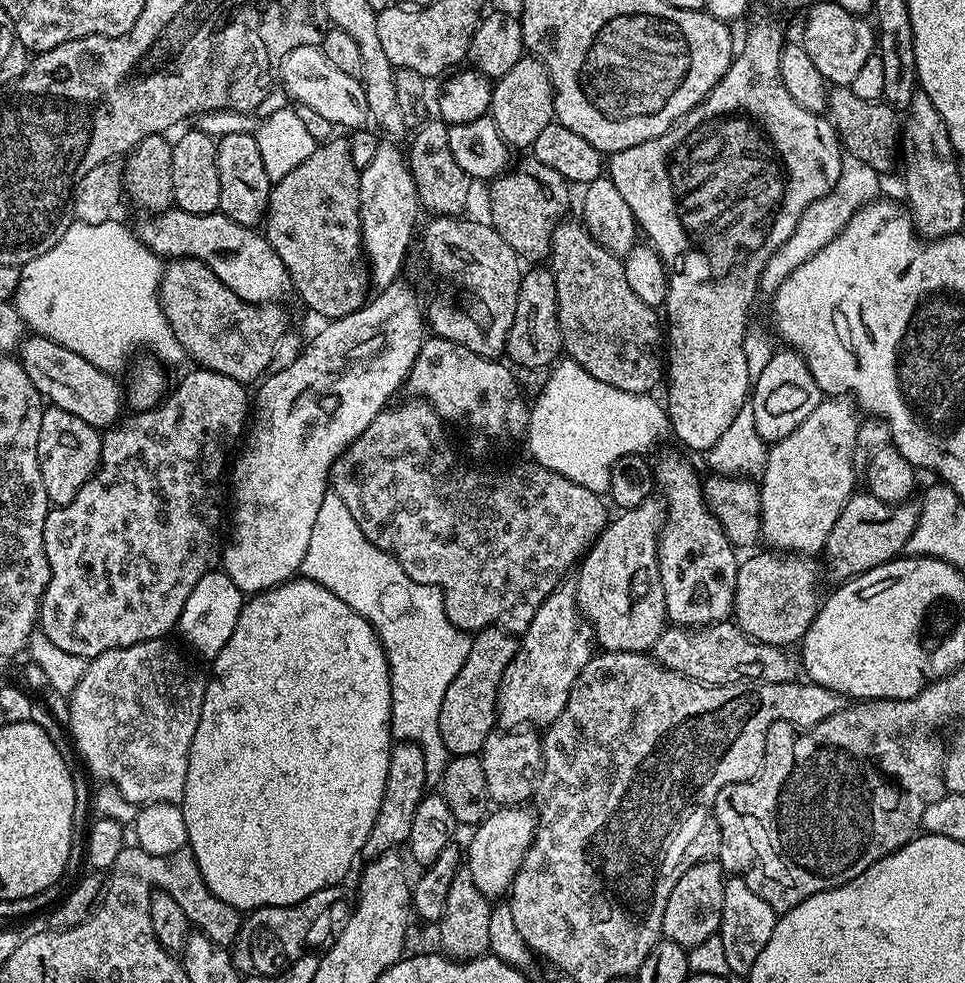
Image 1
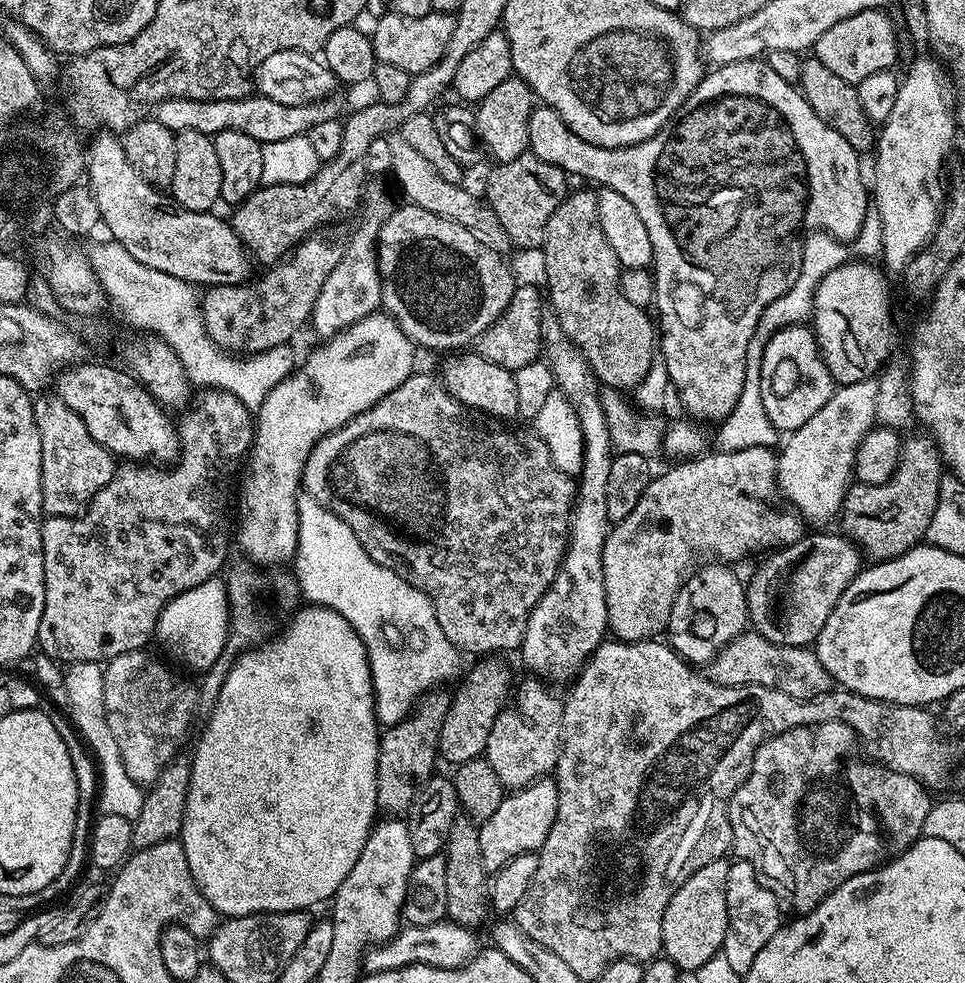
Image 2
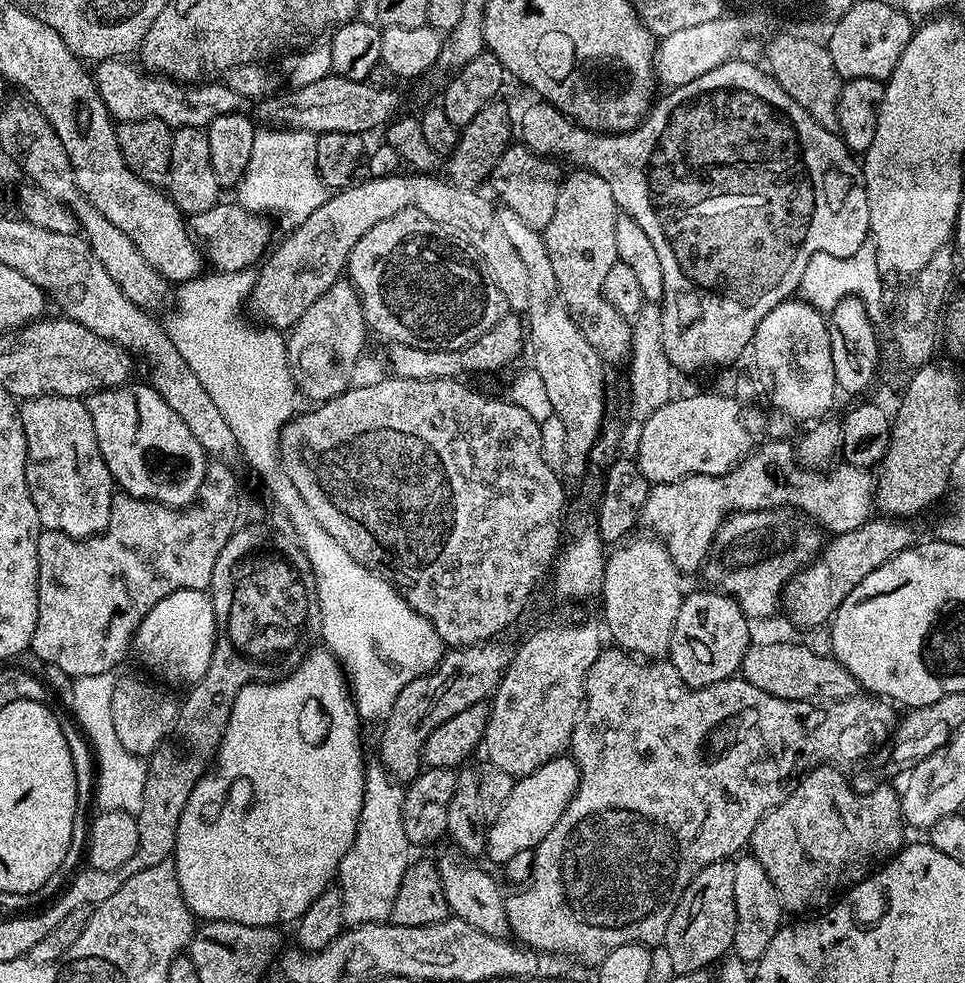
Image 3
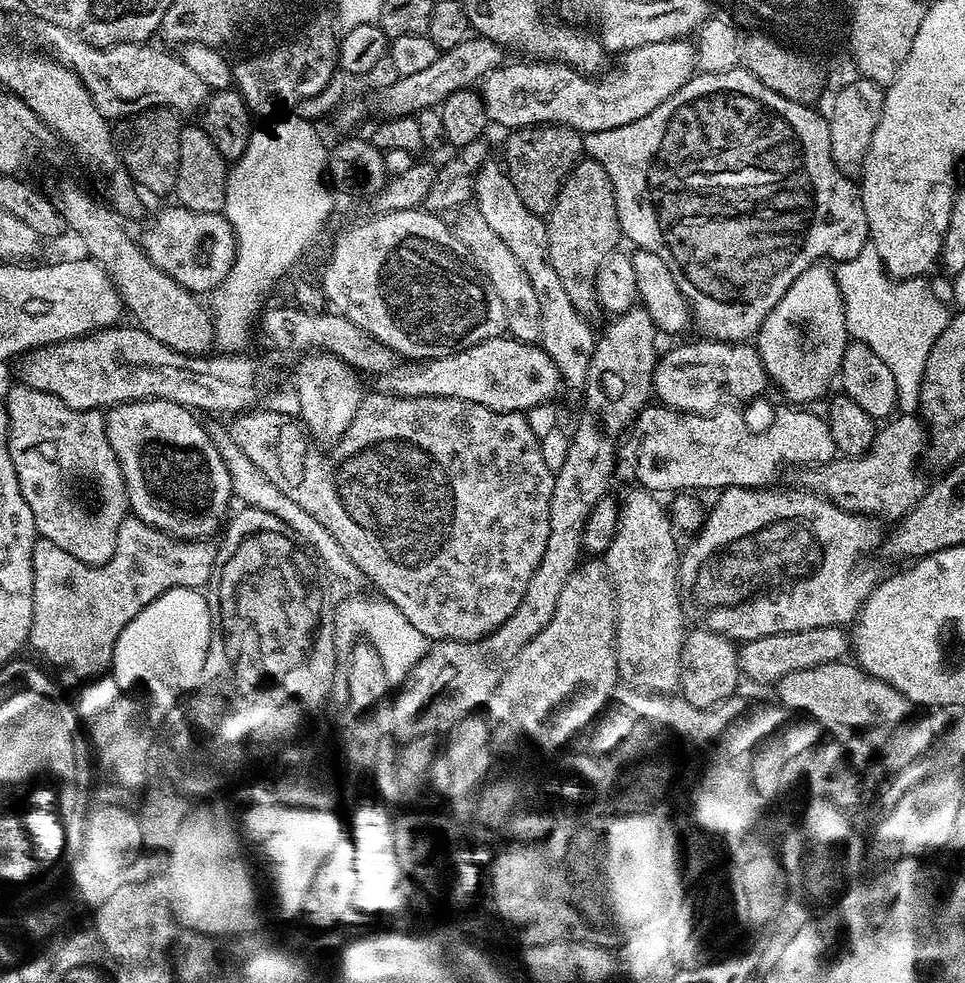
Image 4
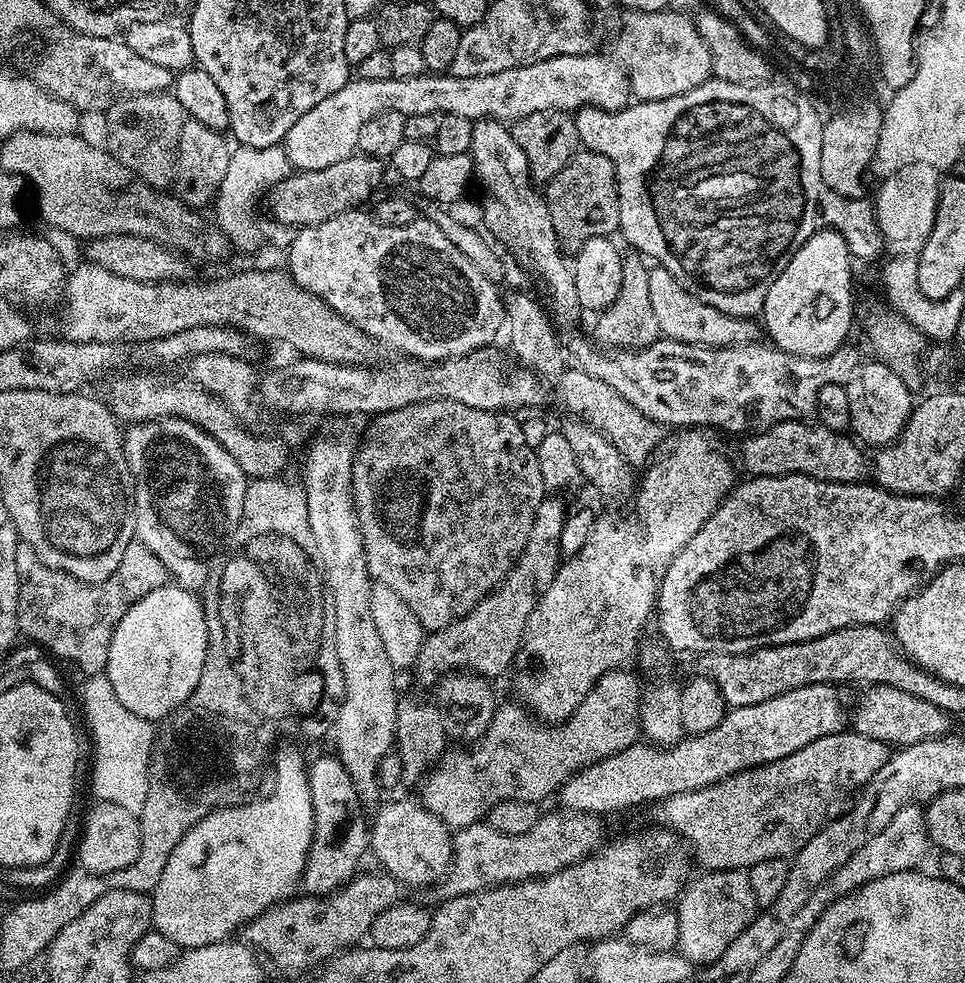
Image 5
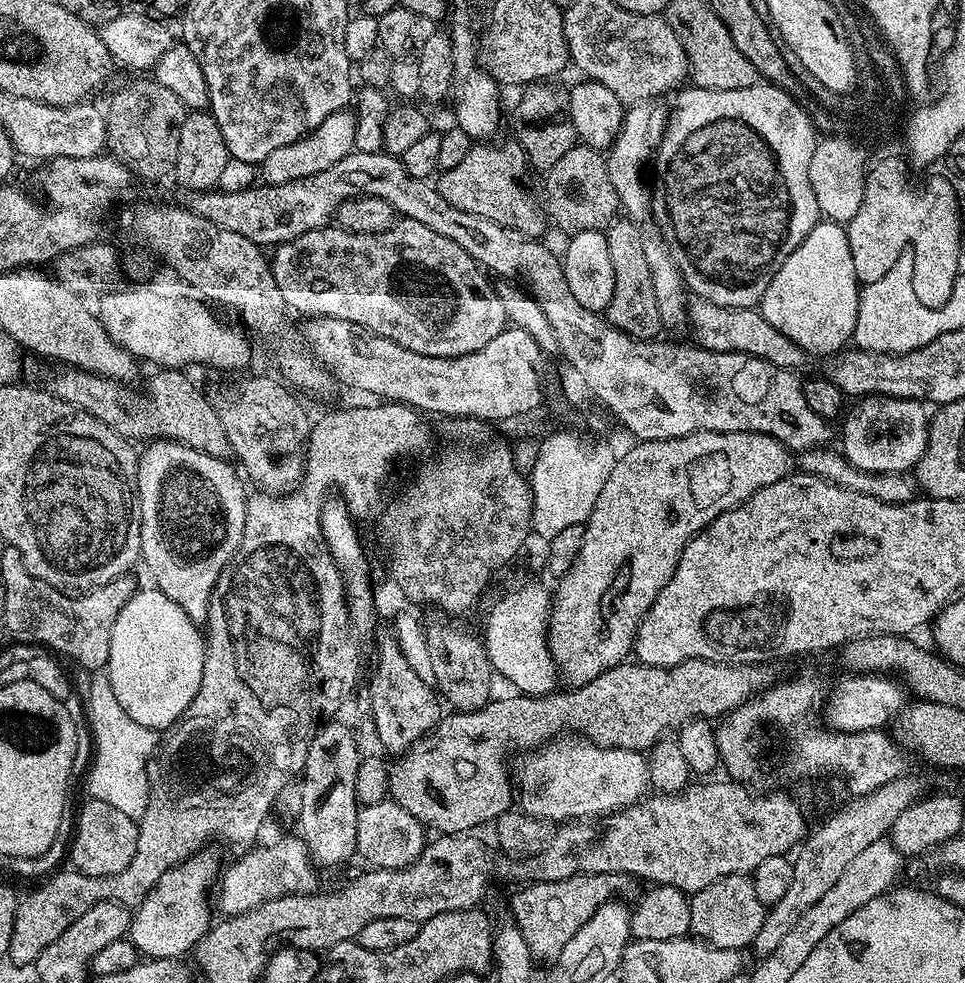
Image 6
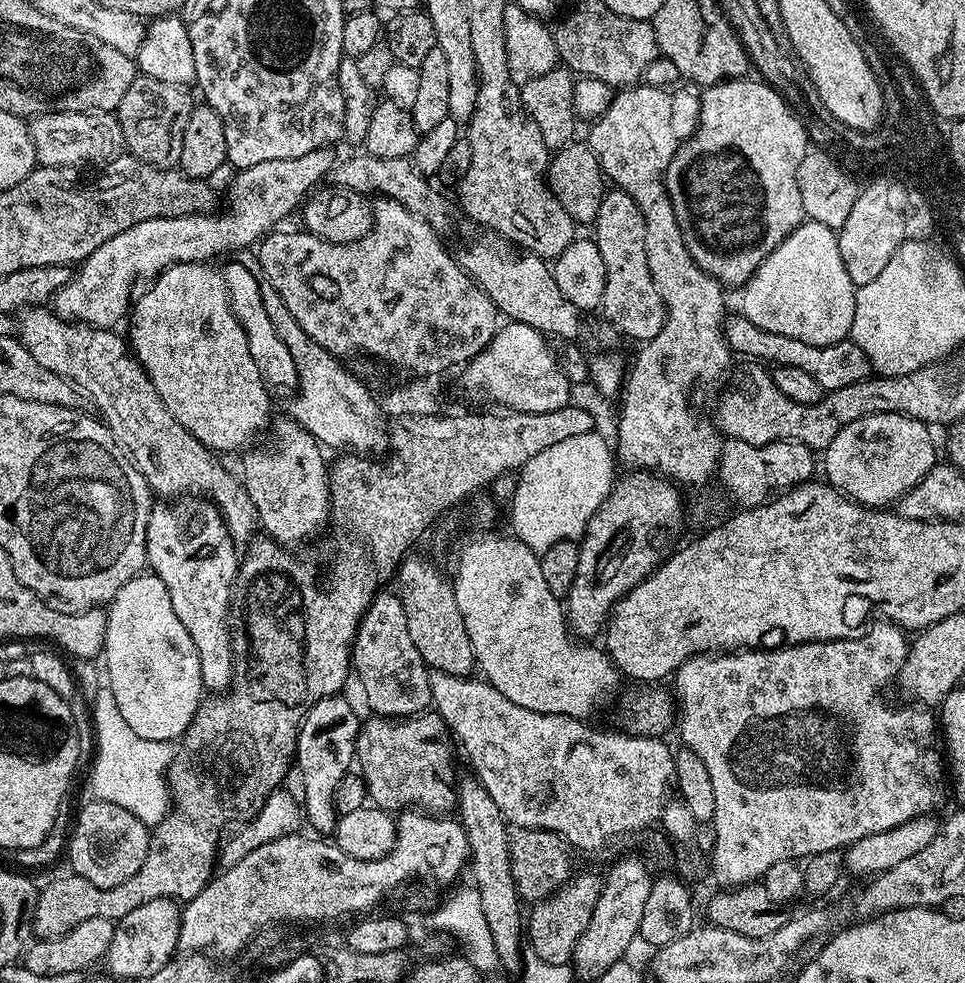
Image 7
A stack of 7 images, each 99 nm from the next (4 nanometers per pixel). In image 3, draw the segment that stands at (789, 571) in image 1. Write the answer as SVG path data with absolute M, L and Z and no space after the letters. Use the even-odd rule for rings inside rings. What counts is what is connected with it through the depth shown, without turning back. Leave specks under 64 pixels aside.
M877 518L868 519L865 524L858 526L858 530L850 530L842 532L831 537L832 540L823 545L820 555L811 561L810 566L805 566L788 581L786 585L786 608L788 604L788 616L800 628L820 628L829 623L835 616L838 606L842 606L842 602L846 598L846 594L850 594L850 590L854 590L854 586L858 586L858 582L862 582L862 578L866 578L866 574L871 574L873 570L878 570L878 566L882 566L886 562L890 562L890 558L894 558L902 550L911 548L914 543L912 537L912 528L907 519L904 518Z

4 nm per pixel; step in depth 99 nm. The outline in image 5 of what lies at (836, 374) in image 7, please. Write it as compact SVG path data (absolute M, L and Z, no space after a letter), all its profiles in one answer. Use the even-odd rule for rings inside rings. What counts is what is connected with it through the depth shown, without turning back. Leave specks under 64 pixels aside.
M659 266L649 267L650 302L658 321L661 337L677 340L683 344L701 344L704 348L729 348L743 344L755 344L761 339L762 328L755 319L744 316L731 316L714 310L702 298L690 294L670 270Z

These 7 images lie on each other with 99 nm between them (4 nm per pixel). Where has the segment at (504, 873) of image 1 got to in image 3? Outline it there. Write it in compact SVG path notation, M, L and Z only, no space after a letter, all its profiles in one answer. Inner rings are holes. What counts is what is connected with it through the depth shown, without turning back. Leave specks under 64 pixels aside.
M568 754L556 756L546 762L546 766L538 766L534 774L519 777L512 785L510 798L506 798L506 806L502 806L502 814L498 814L497 820L487 825L483 855L492 859L497 866L503 866L514 854L536 849L542 838L554 830L566 806L570 806L579 781L578 766Z

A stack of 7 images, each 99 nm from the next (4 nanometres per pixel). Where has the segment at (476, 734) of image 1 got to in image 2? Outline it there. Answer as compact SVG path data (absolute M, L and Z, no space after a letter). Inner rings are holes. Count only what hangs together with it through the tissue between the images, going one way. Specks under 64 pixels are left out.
M480 658L468 672L468 681L452 692L452 705L446 710L446 718L440 731L438 756L441 761L449 760L452 766L471 760L479 760L484 756L486 742L490 738L490 729L494 726L494 718L503 712L510 700L514 688L512 672L500 658Z

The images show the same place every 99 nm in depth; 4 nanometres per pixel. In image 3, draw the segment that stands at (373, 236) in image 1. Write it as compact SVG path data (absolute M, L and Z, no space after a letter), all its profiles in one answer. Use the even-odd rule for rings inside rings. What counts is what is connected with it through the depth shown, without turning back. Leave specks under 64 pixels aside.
M341 278L298 318L298 322L287 333L288 361L292 371L292 380L297 389L304 392L312 402L334 400L347 392L353 383L356 363L360 360L360 351L364 348L364 311L360 295L355 286Z

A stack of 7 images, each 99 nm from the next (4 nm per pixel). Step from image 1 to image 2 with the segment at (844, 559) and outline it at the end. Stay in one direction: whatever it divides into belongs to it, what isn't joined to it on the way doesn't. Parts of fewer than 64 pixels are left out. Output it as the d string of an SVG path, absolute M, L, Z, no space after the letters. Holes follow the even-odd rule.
M921 434L912 436L900 445L898 466L892 477L878 486L870 486L859 482L853 483L844 495L844 507L838 513L838 524L841 524L843 535L847 536L857 548L861 549L865 557L873 561L889 560L895 556L906 554L917 547L925 539L927 527L933 521L934 510L938 505L940 477L946 472L946 465L936 449L936 442L931 436Z

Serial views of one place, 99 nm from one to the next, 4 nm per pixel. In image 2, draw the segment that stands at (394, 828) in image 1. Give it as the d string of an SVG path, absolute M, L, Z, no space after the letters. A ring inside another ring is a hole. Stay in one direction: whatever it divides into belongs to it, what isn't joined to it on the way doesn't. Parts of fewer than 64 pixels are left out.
M439 687L425 692L405 720L395 724L393 728L383 729L376 779L376 802L381 813L407 813L416 796L437 771L442 722L446 718L446 710L450 710L452 705L452 692L444 691L443 687Z

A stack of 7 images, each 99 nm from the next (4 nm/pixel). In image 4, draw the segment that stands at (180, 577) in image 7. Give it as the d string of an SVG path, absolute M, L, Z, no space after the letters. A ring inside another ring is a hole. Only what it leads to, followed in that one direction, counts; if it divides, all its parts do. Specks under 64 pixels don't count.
M135 400L134 402L114 405L112 408L107 409L104 417L106 438L110 438L110 450L114 450L114 454L118 458L118 466L122 470L122 478L126 486L131 515L136 516L150 526L154 526L158 530L162 530L166 534L177 536L180 540L212 538L216 531L217 535L221 531L222 521L225 519L224 511L227 510L228 503L233 503L234 500L230 470L226 470L226 462L222 462L222 454L218 454L214 442L209 438L207 427L203 423L200 425L192 416L195 416L193 409L184 408L181 404L175 404L169 400Z

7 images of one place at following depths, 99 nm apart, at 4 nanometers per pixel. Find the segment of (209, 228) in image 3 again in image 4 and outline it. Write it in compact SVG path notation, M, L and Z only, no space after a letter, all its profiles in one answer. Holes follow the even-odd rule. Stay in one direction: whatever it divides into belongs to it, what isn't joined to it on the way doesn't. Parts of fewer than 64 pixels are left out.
M179 206L164 208L145 226L144 233L138 236L138 243L150 262L195 294L210 294L215 290L230 274L236 261L236 235L223 212L203 212Z

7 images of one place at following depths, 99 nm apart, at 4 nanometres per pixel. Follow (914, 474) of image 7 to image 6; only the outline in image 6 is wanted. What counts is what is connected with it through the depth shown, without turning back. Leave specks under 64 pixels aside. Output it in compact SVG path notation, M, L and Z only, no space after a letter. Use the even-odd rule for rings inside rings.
M879 394L857 399L853 404L856 405L853 406L852 413L850 408L843 417L845 420L842 455L855 468L867 472L907 473L915 469L926 450L929 409L918 400L903 400L897 396Z

